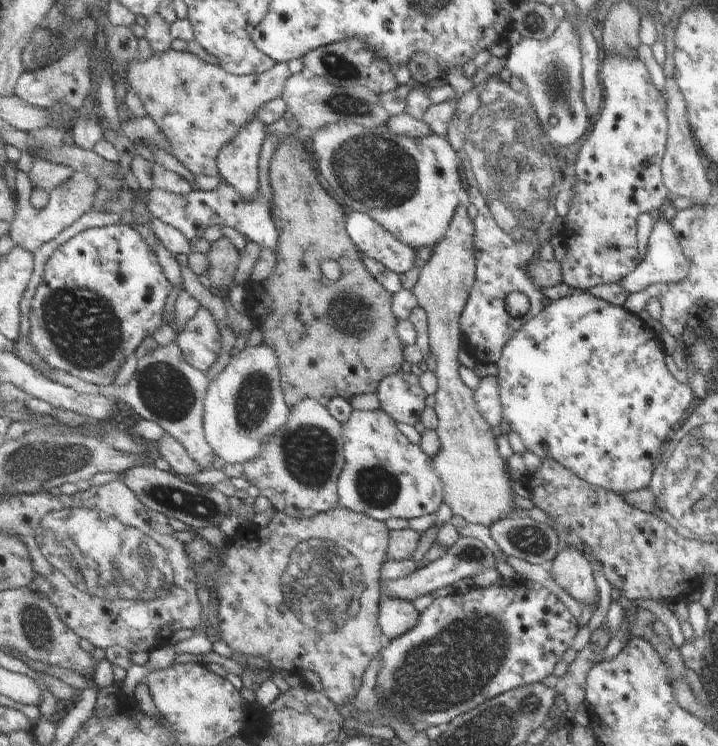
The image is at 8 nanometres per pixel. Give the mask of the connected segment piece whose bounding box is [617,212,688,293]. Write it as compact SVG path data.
M660 213L653 215L653 224L651 232L648 236L644 258L639 264L633 268L633 272L625 274L625 278L621 278L617 284L628 293L636 293L651 284L679 284L685 280L688 272L687 260L683 256L679 242L671 230L671 222Z

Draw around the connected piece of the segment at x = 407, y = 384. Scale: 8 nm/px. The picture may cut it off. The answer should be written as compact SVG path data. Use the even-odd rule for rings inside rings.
M411 372L389 375L380 382L377 390L380 406L391 418L414 426L425 410L425 398L421 380Z

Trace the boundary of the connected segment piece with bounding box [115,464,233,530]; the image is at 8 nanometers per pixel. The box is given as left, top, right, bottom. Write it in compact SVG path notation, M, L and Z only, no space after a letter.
M155 464L138 466L116 475L115 481L127 484L143 504L146 504L151 510L165 514L179 526L193 530L217 528L223 524L223 520L227 516L233 514L233 506L229 502L229 497L219 490L194 484L173 471L157 468Z

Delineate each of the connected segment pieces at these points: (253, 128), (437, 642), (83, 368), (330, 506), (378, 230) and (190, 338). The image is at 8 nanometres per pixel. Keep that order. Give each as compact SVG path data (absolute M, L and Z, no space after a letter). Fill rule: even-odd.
M253 116L253 120L243 126L217 156L221 176L235 186L243 200L253 202L259 194L259 158L266 128Z
M499 578L495 584L491 584L491 588L481 588L481 586L473 587L467 594L448 594L445 597L437 597L422 613L419 618L419 624L405 634L401 638L392 639L391 644L381 650L380 657L382 658L382 667L378 672L376 678L376 687L374 691L379 702L391 706L393 710L401 712L401 716L405 716L407 722L411 722L413 726L426 730L431 726L441 726L449 724L455 720L457 716L471 712L480 704L483 704L489 698L495 698L504 692L513 690L513 688L521 688L521 686L529 686L529 684L537 684L537 682L544 682L545 678L553 672L555 664L561 660L563 652L569 648L573 641L573 636L576 633L576 621L564 606L564 604L545 587L540 585L540 582L533 582L524 580L516 582L514 586L505 586L505 578Z
M105 225L103 227L91 227L79 232L73 238L67 240L67 242L61 244L46 261L44 266L44 273L40 285L37 287L35 298L32 302L32 309L30 312L30 337L35 350L41 354L41 358L51 364L53 368L58 370L64 370L73 376L85 380L91 384L107 386L117 378L121 366L135 354L135 350L139 348L139 344L147 338L147 334L152 334L153 330L159 330L163 328L165 324L169 323L169 315L171 314L172 302L169 298L173 294L173 282L171 282L163 268L159 266L159 260L152 246L149 246L145 242L145 238L139 234L139 232L129 225Z
M305 398L290 409L285 428L263 444L261 458L242 465L242 478L269 498L277 511L296 519L315 518L340 506L337 482L345 468L344 424L315 399Z
M347 210L346 230L353 244L369 258L381 262L397 274L413 270L417 250L395 238L385 226L368 214Z
M203 305L187 324L187 328L179 333L178 340L185 354L185 362L201 372L207 372L219 358L221 330L211 311Z

